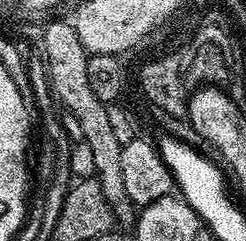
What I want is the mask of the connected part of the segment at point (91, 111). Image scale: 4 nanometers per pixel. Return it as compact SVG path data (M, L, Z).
M64 20L54 21L42 32L42 42L43 38L42 59L47 67L47 83L50 85L51 95L56 95L68 107L69 114L76 119L76 124L84 135L81 136L83 144L90 146L94 178L99 182L102 194L112 208L115 223L135 225L138 212L126 194L126 185L122 182L122 145L118 138L114 138L114 129L110 126L109 105L103 104L94 94L94 90L90 90L90 78L86 78L90 53L82 46L75 27L69 21L68 24Z

